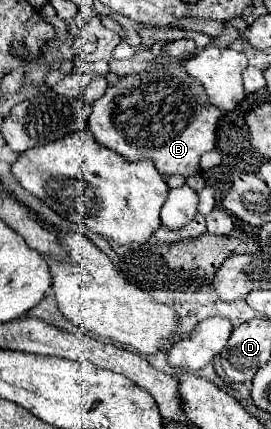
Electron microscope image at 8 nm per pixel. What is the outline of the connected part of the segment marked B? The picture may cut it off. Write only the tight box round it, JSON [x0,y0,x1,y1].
[89,65,221,177]

